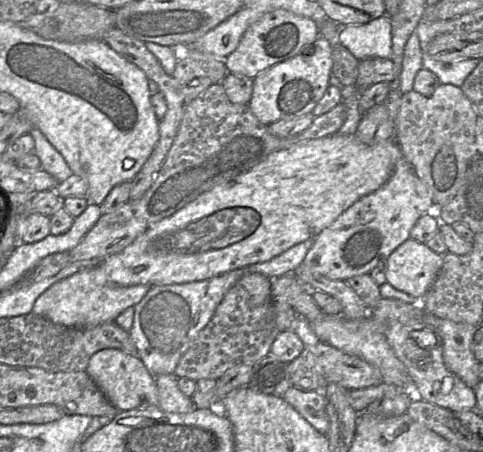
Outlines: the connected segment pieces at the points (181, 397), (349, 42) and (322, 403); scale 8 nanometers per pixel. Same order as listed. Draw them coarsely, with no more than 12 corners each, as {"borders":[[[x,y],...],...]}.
{"borders":[[[174,374],[155,377],[158,408],[185,414],[192,401],[177,387]],[[390,16],[341,28],[337,41],[359,61],[390,58]],[[292,386],[282,398],[318,432],[330,422],[322,391]]]}

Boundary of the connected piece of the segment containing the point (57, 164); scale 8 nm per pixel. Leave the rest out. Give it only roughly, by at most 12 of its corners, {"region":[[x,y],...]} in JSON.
{"region":[[34,127],[34,153],[58,182],[73,175],[46,136]]}

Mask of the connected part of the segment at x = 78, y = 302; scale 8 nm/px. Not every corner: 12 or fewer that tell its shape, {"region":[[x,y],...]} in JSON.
{"region":[[99,267],[51,285],[32,312],[66,327],[114,322],[148,285],[113,285]]}

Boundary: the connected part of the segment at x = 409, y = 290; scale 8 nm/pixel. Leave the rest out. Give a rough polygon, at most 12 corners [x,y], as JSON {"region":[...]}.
{"region":[[408,238],[386,258],[386,279],[422,300],[443,255]]}

